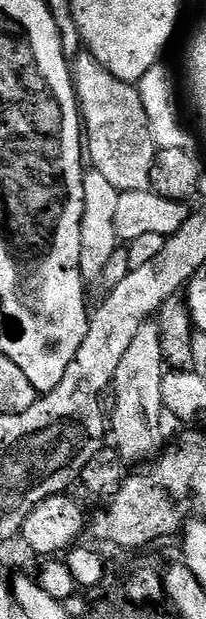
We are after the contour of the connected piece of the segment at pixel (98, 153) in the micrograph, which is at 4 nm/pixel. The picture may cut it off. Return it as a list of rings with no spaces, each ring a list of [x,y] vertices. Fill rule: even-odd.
[[[88,51],[72,61],[74,99],[84,130],[84,149],[93,172],[104,175],[119,193],[149,190],[150,168],[156,152],[137,88],[116,79]]]

